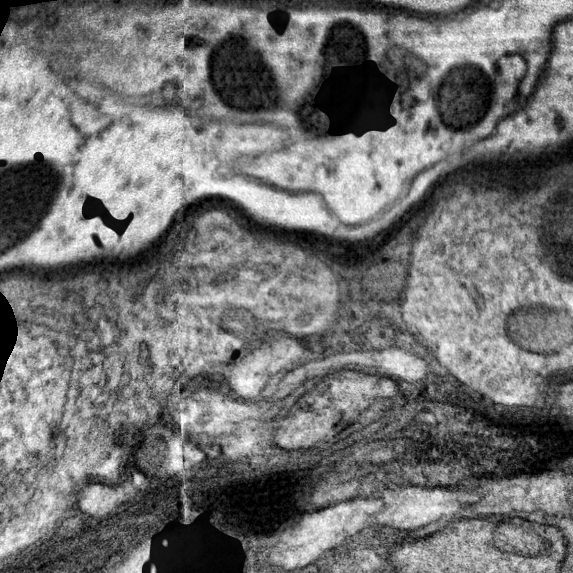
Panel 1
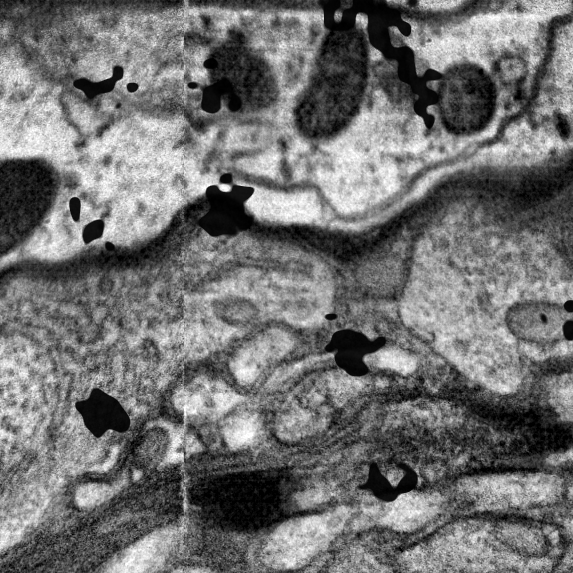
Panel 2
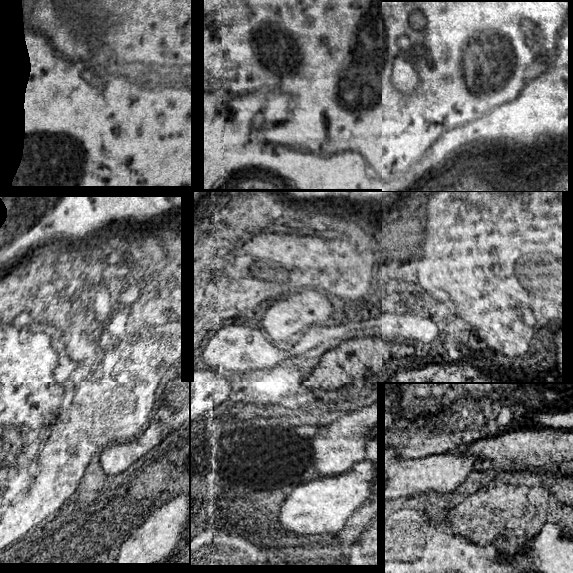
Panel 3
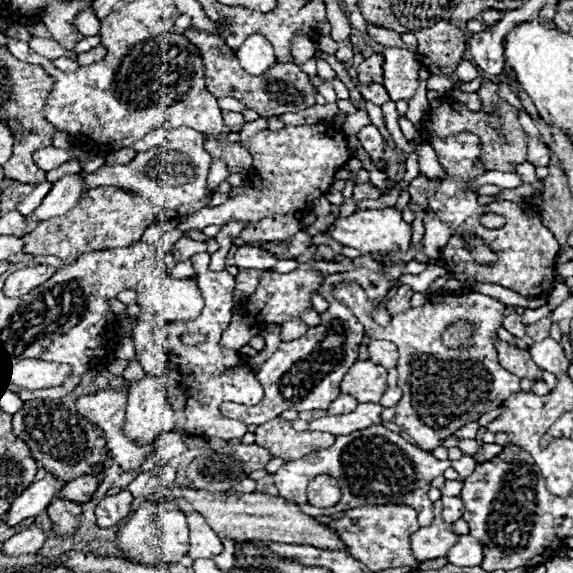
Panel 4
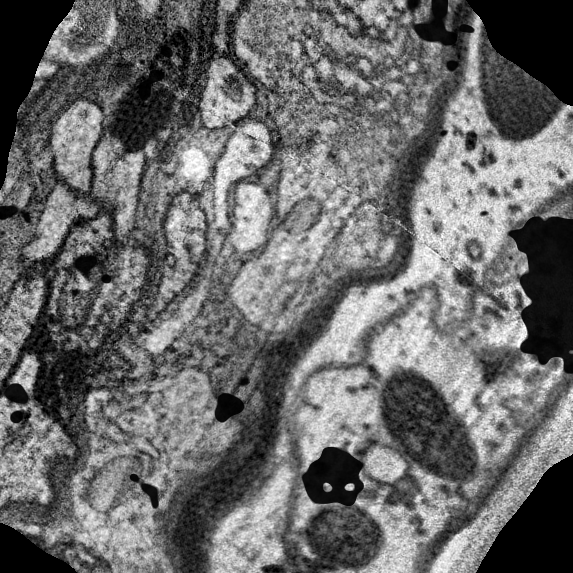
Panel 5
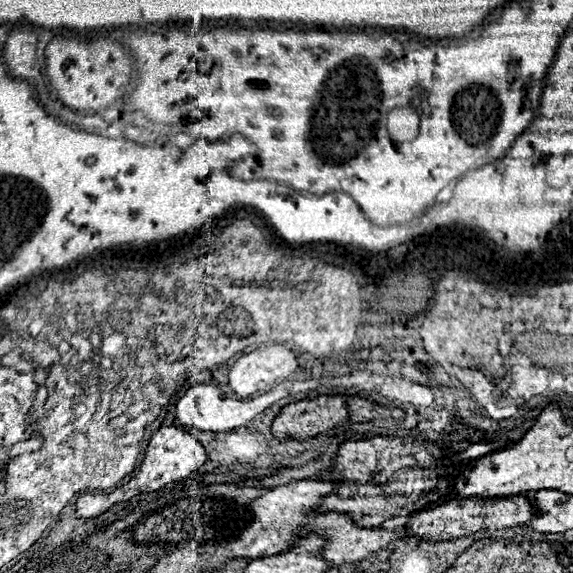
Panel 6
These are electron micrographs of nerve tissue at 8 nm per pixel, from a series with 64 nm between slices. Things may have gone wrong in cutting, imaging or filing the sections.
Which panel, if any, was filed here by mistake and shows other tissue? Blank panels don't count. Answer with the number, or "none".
4

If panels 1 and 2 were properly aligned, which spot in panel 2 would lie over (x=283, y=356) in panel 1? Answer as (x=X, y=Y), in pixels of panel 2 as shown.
(x=283, y=348)

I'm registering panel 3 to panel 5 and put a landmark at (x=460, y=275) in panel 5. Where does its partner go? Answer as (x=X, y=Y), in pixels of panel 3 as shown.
(x=227, y=116)

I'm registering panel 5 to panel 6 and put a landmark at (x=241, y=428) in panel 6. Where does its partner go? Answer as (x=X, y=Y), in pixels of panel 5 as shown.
(x=213, y=169)

